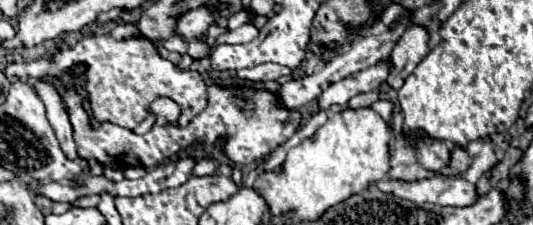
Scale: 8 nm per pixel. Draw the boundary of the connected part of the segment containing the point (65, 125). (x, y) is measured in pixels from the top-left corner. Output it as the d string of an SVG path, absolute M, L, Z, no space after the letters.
M35 80L35 90L37 90L39 98L43 100L43 104L47 108L47 118L49 118L53 130L55 130L55 136L61 144L61 150L71 160L79 158L77 146L75 146L75 140L73 140L73 128L71 128L67 110L63 106L63 100L61 100L57 88L49 80Z

